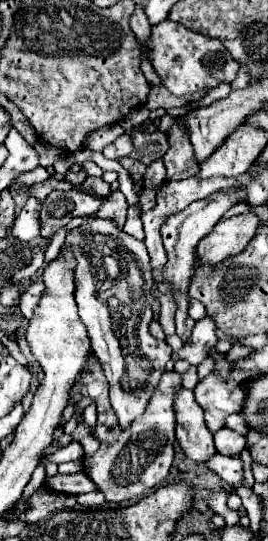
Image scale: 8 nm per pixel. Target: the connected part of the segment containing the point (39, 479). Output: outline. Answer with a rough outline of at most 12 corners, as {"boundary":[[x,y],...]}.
{"boundary":[[45,466],[34,470],[30,482],[22,493],[21,500],[30,498],[44,485]]}

